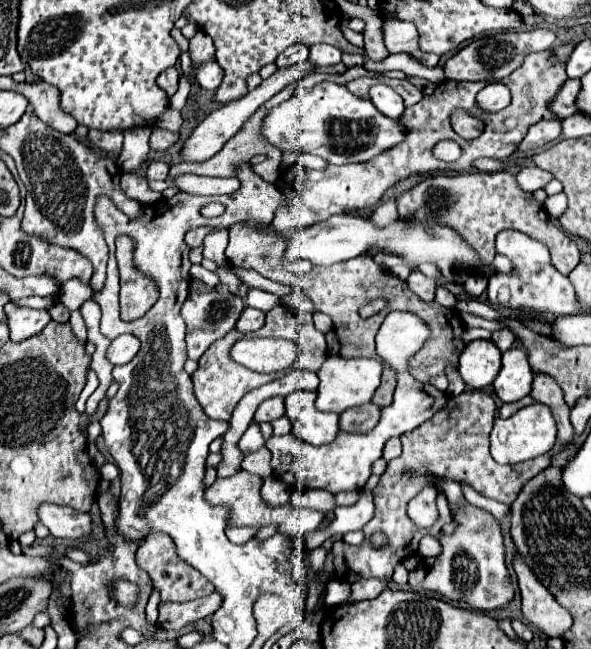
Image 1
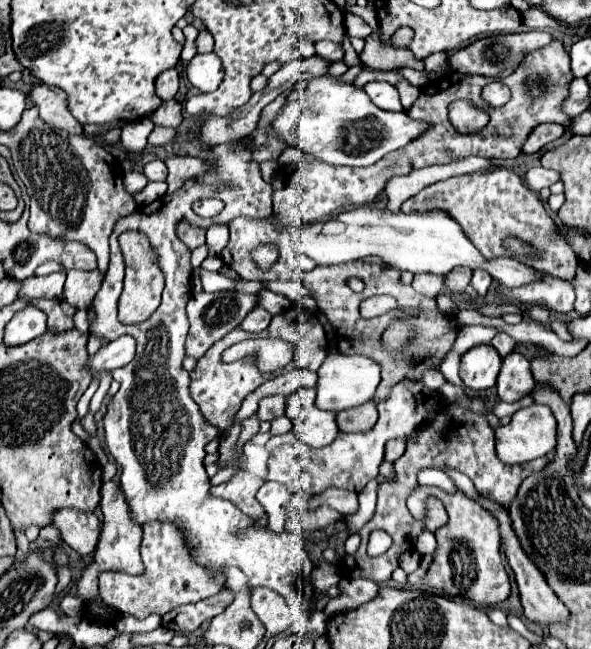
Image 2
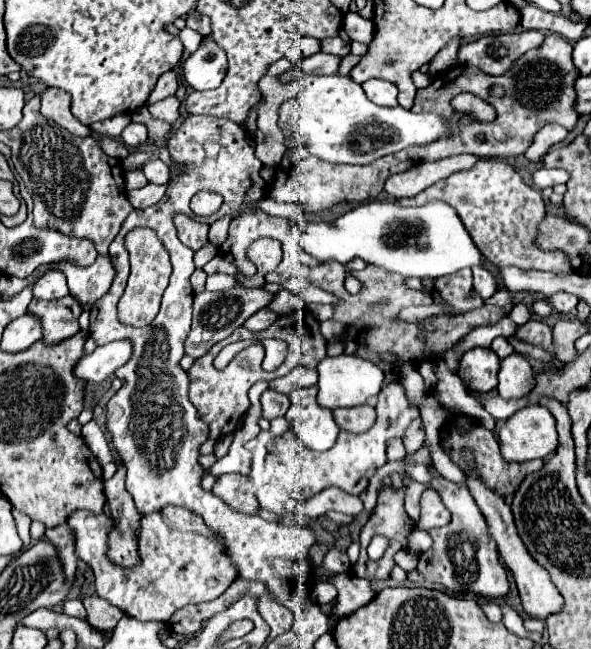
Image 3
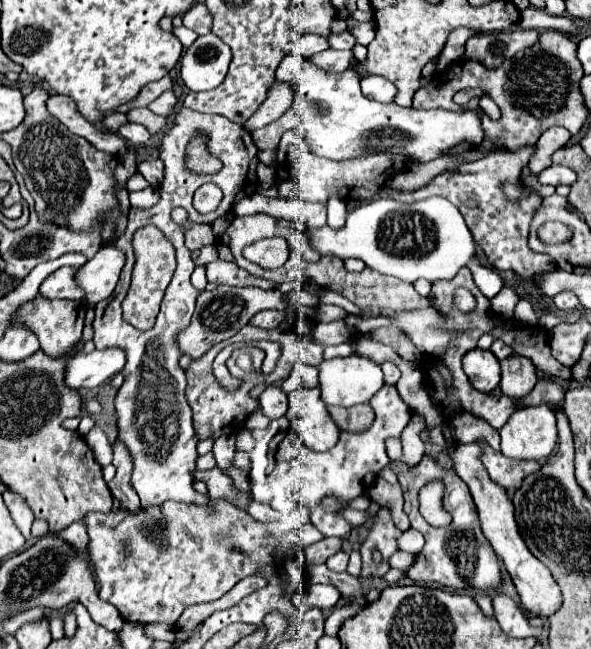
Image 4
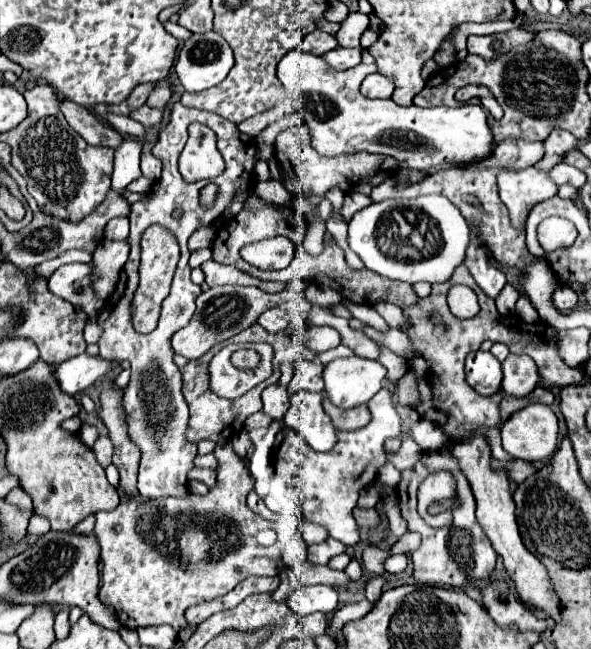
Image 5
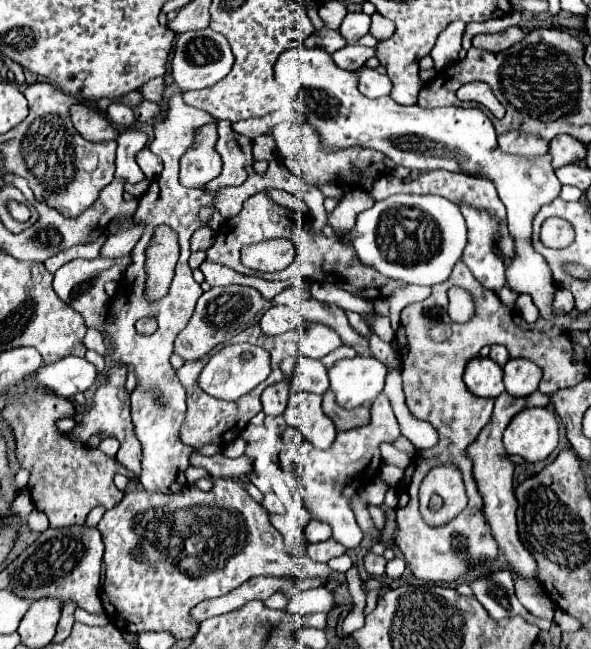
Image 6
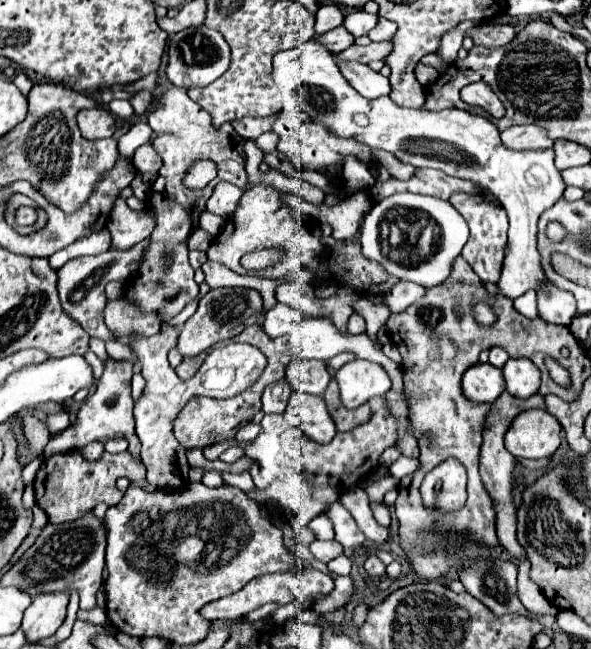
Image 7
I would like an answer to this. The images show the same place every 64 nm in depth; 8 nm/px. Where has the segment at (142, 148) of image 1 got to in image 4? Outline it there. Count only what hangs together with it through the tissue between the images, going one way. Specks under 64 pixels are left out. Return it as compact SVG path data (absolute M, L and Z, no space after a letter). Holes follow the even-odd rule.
M128 122L128 124L124 124L124 126L120 128L120 136L122 136L130 146L140 146L140 144L144 144L144 142L148 140L148 130L146 130L142 124L132 124L132 122Z

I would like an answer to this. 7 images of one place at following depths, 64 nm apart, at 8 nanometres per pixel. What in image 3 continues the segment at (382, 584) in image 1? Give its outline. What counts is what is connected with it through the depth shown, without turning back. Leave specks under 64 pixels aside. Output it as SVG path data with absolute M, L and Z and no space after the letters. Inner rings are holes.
M350 572L336 574L332 584L336 586L338 591L337 598L332 606L332 614L330 614L334 618L342 618L342 616L356 612L358 608L366 606L376 596L376 592L370 586L370 580L358 578Z

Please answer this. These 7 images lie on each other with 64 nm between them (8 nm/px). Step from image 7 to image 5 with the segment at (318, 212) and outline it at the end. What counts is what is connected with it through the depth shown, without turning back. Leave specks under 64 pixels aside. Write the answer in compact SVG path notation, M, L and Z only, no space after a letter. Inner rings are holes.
M268 180L268 182L258 182L256 184L256 190L254 190L262 200L268 200L272 204L290 204L292 202L292 196L284 190L282 182L276 182L276 180ZM348 194L346 200L344 200L344 206L342 206L344 220L348 222L360 208L366 208L370 202L372 202L372 198L368 198L364 194Z

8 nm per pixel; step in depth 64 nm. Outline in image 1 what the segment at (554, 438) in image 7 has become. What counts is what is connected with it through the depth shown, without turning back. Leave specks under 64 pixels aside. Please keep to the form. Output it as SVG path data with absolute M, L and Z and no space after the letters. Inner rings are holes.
M536 402L512 414L510 418L496 418L490 434L490 454L500 464L518 464L552 450L556 442L556 424L548 406Z

